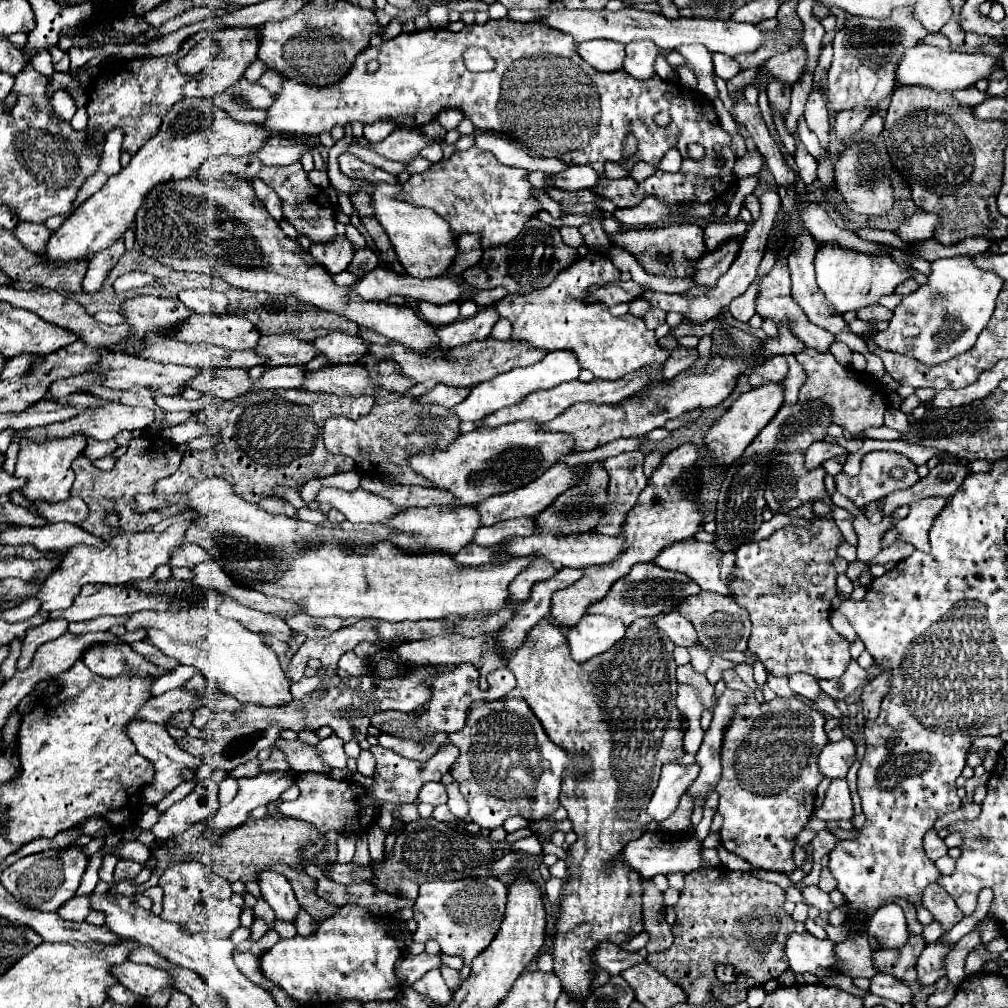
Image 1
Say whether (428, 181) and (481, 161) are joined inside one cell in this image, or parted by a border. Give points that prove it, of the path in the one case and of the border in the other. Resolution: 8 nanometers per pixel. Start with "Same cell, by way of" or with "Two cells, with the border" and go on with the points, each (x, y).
Same cell, by way of (449, 168)

